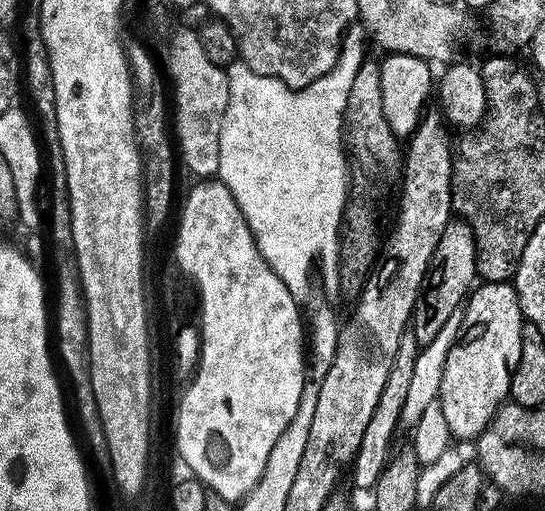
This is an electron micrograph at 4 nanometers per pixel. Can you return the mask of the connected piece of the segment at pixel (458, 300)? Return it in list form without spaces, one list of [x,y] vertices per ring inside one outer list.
[[[453,218],[448,221],[446,230],[442,230],[442,238],[438,238],[438,246],[430,258],[420,297],[412,311],[410,331],[420,346],[438,338],[438,333],[450,319],[450,314],[463,309],[477,280],[474,234],[465,220]]]

